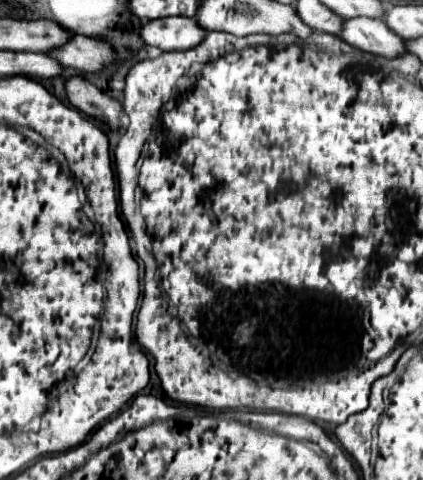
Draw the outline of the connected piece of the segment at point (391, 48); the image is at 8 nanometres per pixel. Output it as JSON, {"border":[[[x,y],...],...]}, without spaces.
{"border":[[[354,17],[346,19],[342,23],[342,31],[338,35],[342,41],[374,53],[374,55],[402,55],[406,53],[404,49],[404,39],[394,35],[382,19],[370,19],[370,17]]]}

